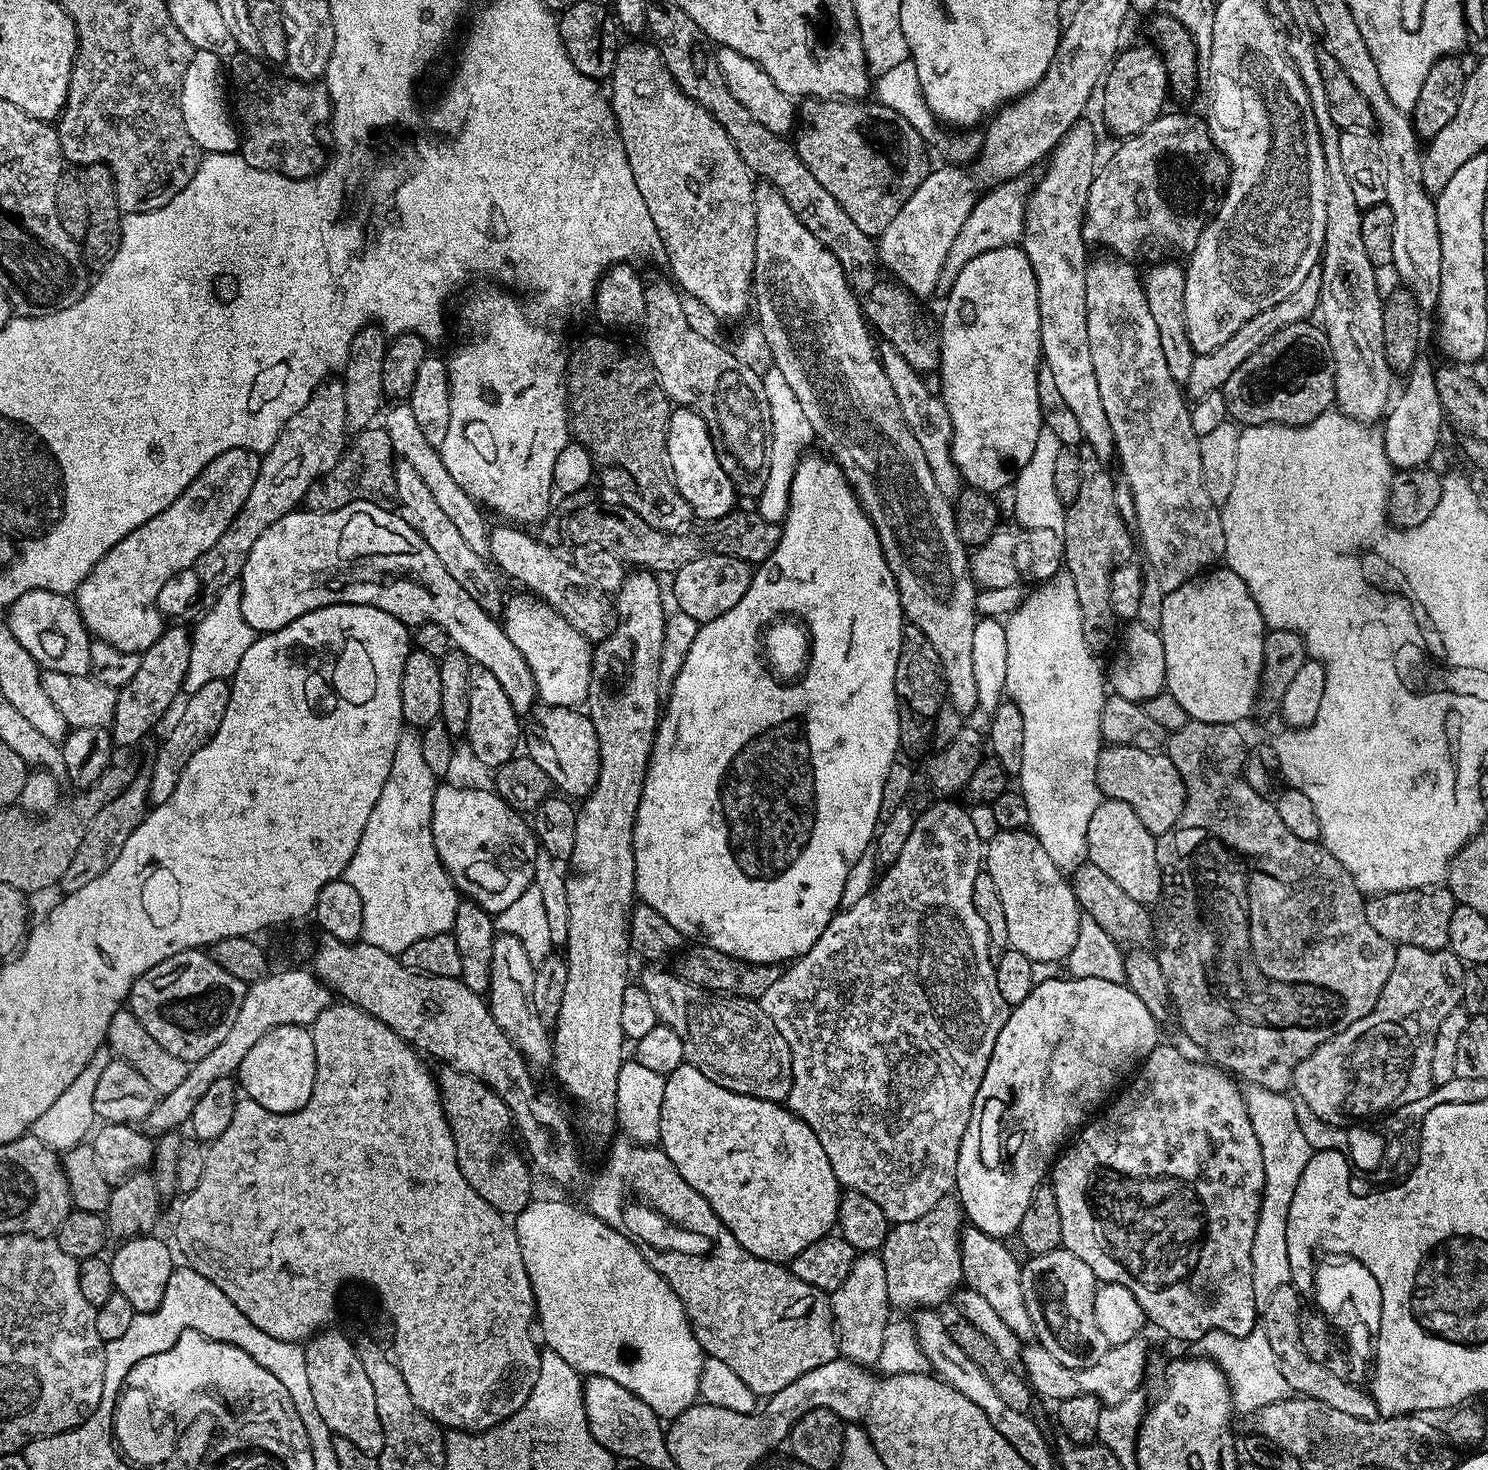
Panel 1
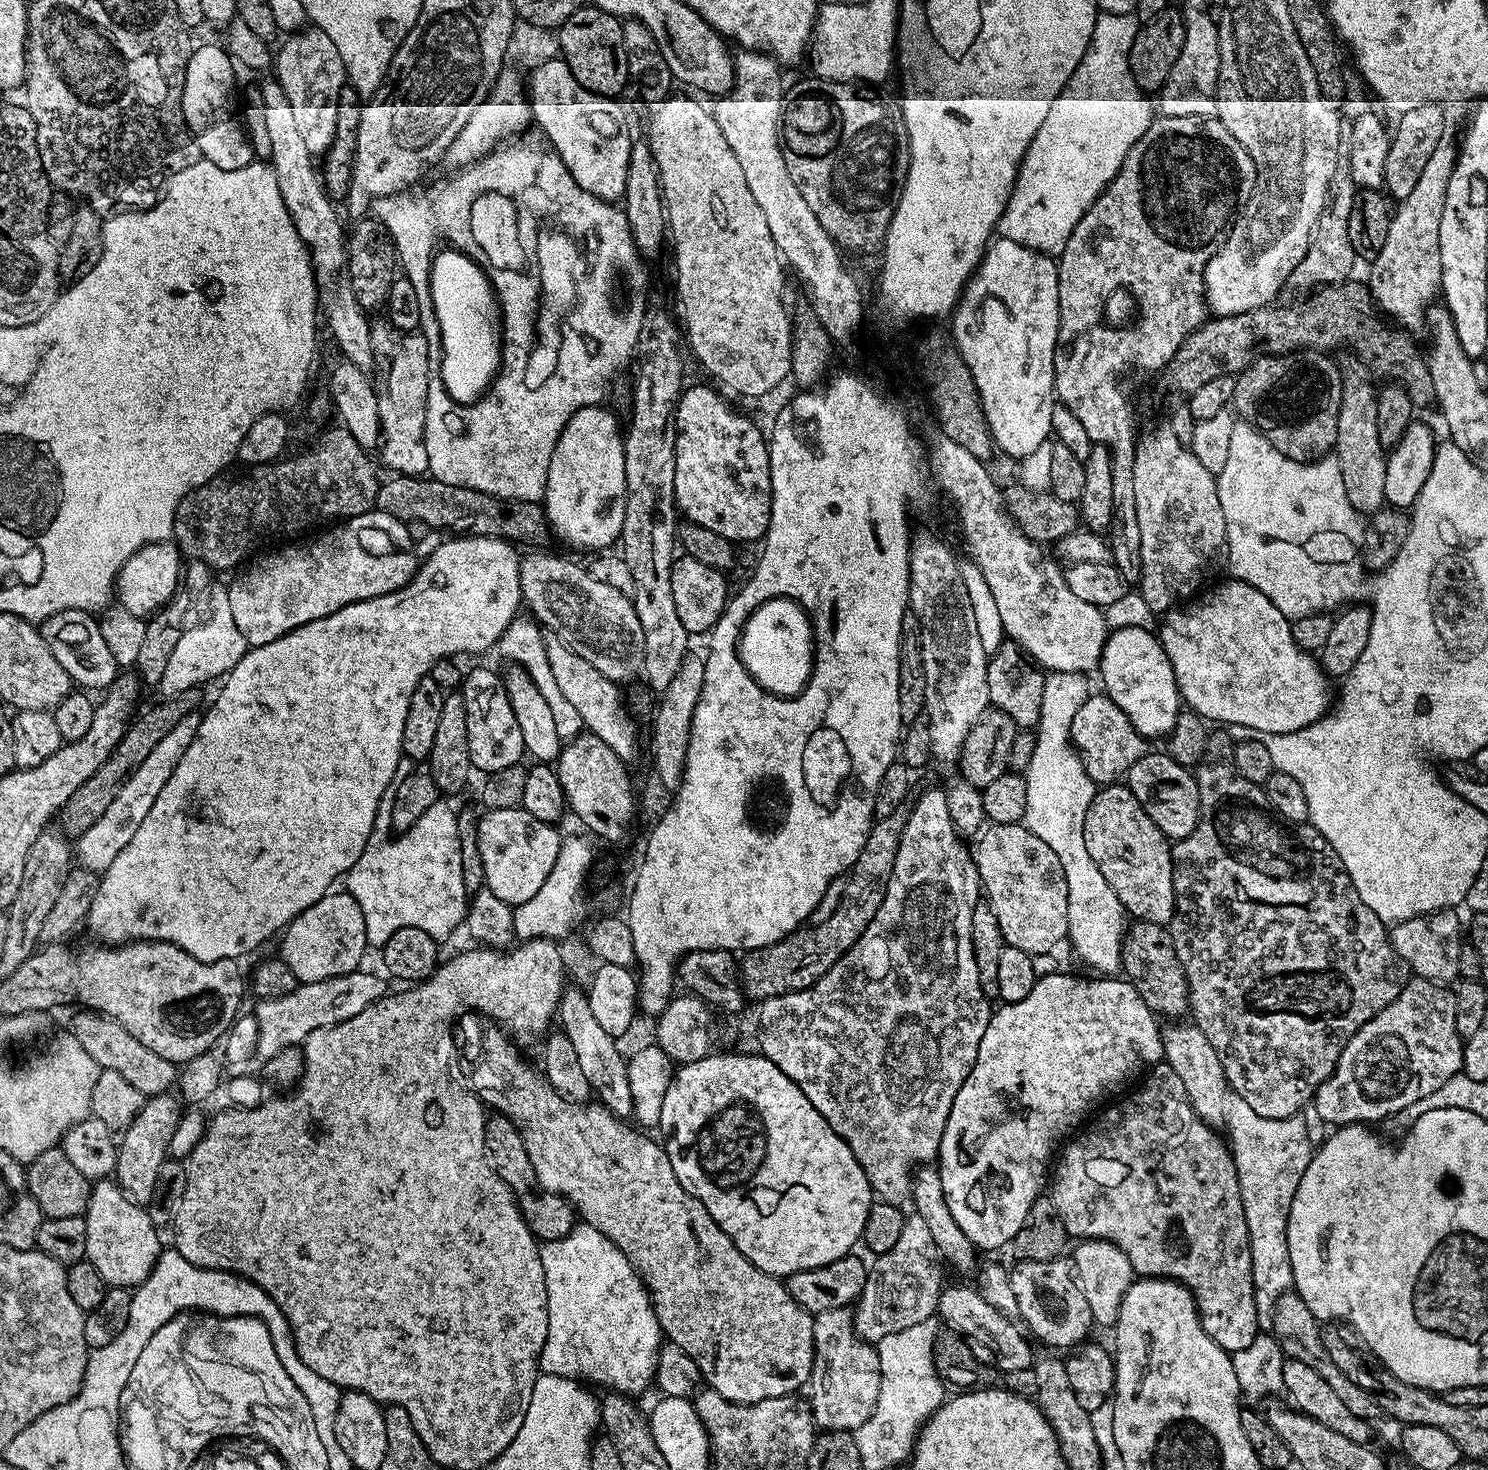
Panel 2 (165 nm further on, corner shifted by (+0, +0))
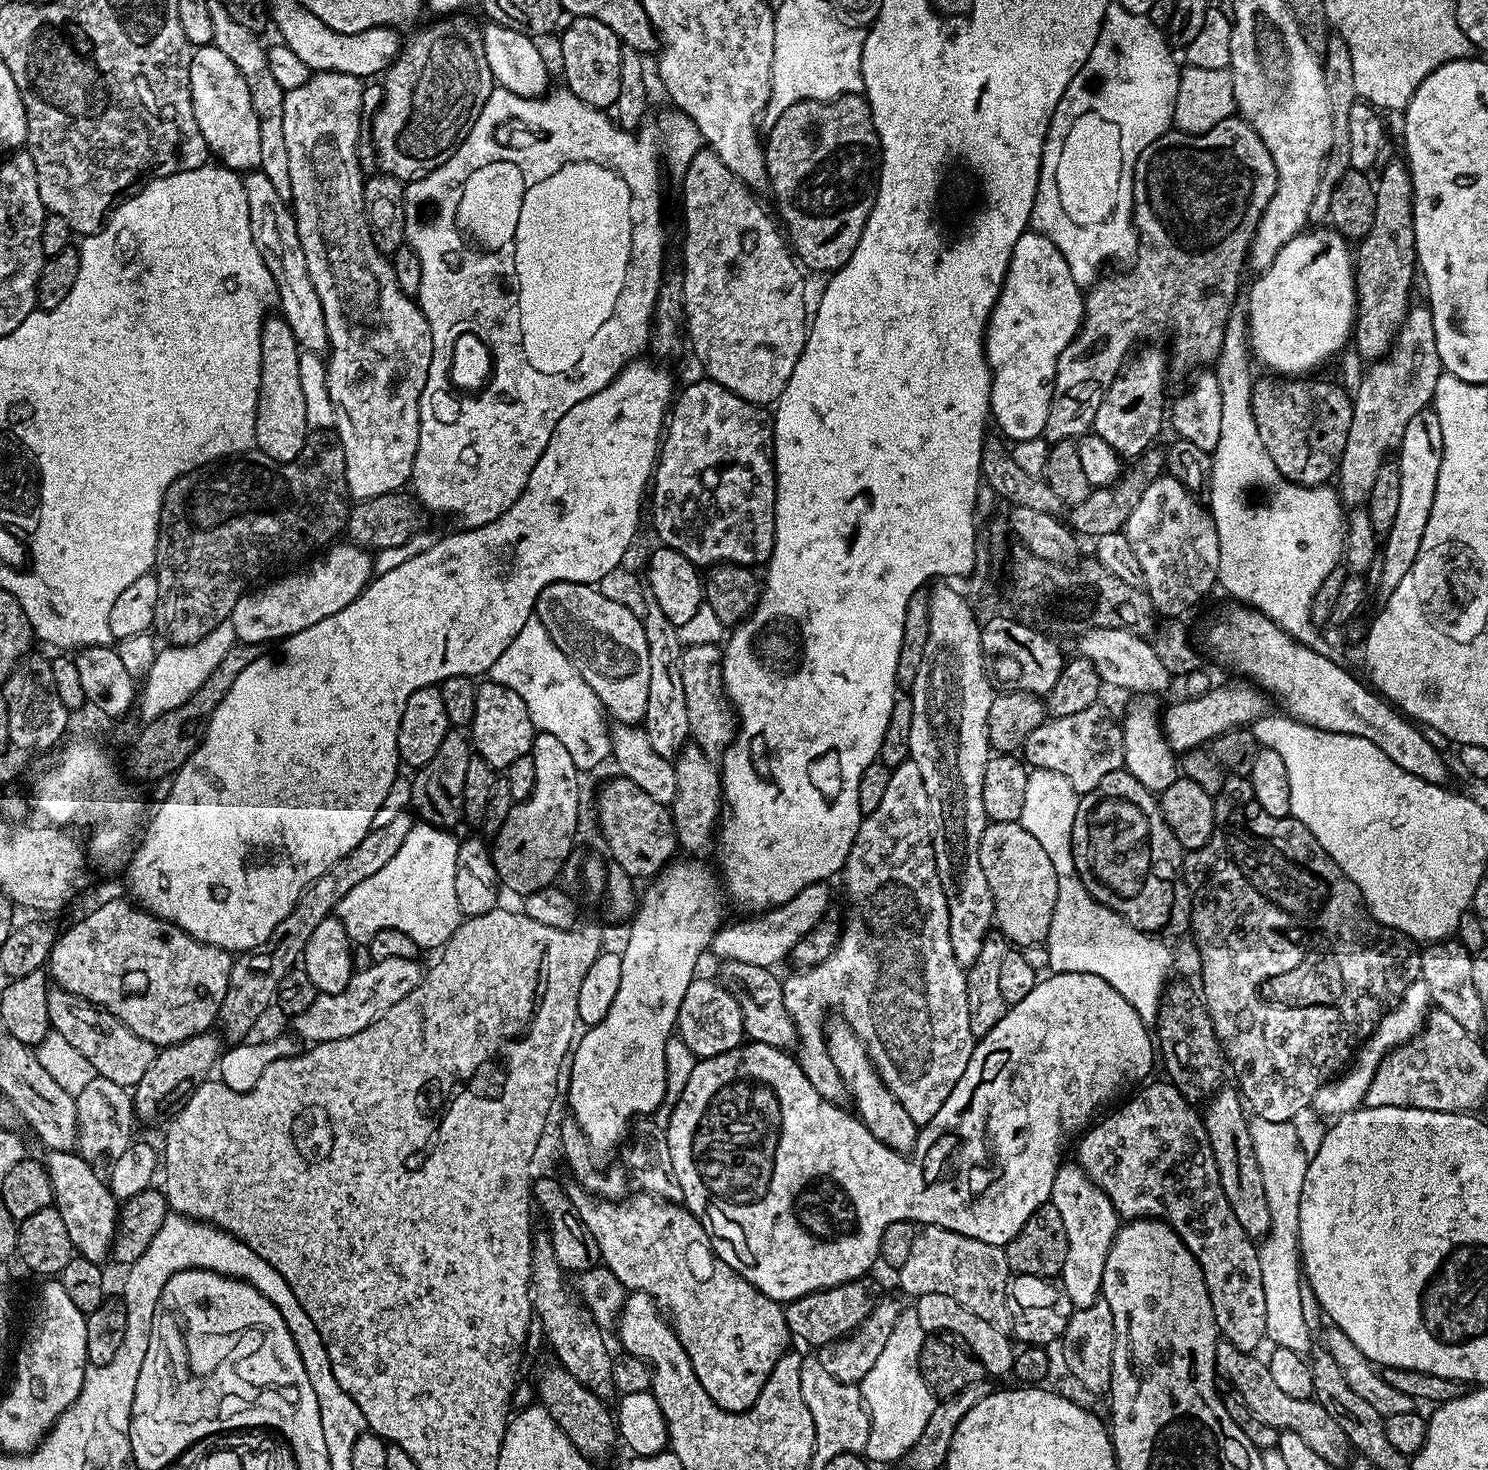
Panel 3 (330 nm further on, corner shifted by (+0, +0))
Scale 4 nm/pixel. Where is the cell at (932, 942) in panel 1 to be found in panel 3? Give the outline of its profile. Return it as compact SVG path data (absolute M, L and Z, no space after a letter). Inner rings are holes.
M909 758L902 762L897 768L892 769L890 774L890 783L886 786L886 794L882 802L872 812L867 813L861 819L860 829L850 846L850 854L846 858L842 869L844 876L844 888L848 891L848 913L842 916L842 927L840 930L840 940L836 948L826 959L818 962L813 968L805 968L797 971L797 976L784 976L782 983L784 986L784 1002L786 1010L796 1027L796 1038L798 1047L795 1049L794 1056L798 1061L800 1069L806 1074L806 1078L812 1084L813 1092L822 1094L822 1098L833 1102L840 1102L845 1099L846 1089L834 1062L830 1062L828 1045L826 1043L826 1015L824 1011L827 1008L833 1008L833 1013L838 1014L839 1019L844 1020L854 1030L854 1034L866 1046L868 1057L872 1059L872 1064L878 1070L882 1082L906 1106L906 1114L914 1118L917 1126L923 1126L942 1110L942 1102L954 1090L958 1078L962 1078L962 1070L966 1070L966 1062L970 1062L970 1054L974 1047L974 1037L970 1030L970 1010L966 1006L966 972L965 969L957 963L954 958L954 952L950 946L950 914L946 906L946 894L940 885L938 870L934 862L934 846L932 845L932 819L930 818L930 798L926 798L926 786L922 783L922 773L918 766Z

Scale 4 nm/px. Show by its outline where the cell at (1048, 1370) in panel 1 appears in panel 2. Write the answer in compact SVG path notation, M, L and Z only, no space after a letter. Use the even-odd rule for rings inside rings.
M949 1283L940 1292L936 1311L943 1327L953 1328L959 1336L967 1338L973 1345L992 1352L991 1359L1001 1373L1033 1367L1033 1341L1026 1335L1025 1329L1013 1317L1003 1316L998 1310L994 1310L994 1306L990 1306L990 1302L986 1302L986 1298L982 1298L975 1287L967 1288L964 1284Z

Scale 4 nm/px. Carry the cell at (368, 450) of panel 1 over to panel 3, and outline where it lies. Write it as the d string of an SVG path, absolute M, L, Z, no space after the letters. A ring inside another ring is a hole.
M332 430L309 431L302 454L285 464L274 462L274 458L258 450L249 450L225 458L222 468L215 468L212 463L202 465L200 476L190 472L190 482L200 492L190 494L184 490L182 494L165 494L160 511L154 565L160 597L155 627L160 628L169 645L193 644L198 642L198 638L206 638L210 630L231 617L238 598L242 598L257 583L255 580L260 572L270 570L270 562L280 564L280 558L288 550L300 548L300 540L313 540L317 546L331 545L339 537L336 535L347 529L350 511L346 458L340 438Z

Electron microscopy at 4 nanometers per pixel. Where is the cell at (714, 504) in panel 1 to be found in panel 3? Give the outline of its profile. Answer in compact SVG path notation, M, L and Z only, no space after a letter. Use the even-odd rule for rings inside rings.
M707 378L696 380L684 389L679 389L674 403L670 408L670 415L666 421L666 431L662 436L662 443L650 481L650 508L652 504L652 528L661 545L678 550L690 562L697 566L711 566L714 564L743 564L745 566L767 565L772 547L774 546L774 522L776 521L776 458L772 447L773 417L768 416L759 404L751 404L743 400L738 394L726 390L718 382Z

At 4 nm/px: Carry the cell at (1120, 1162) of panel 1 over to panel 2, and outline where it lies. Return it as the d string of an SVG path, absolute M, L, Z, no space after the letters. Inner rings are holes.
M1167 1062L1152 1065L1139 1084L1140 1089L1137 1092L1129 1091L1123 1099L1116 1102L1121 1102L1121 1104L1113 1103L1108 1106L1113 1106L1113 1108L1105 1107L1099 1113L1099 1115L1101 1114L1100 1120L1094 1121L1095 1119L1093 1119L1079 1133L1081 1136L1077 1140L1069 1139L1063 1145L1065 1148L1064 1153L1062 1153L1063 1148L1059 1153L1061 1156L1060 1165L1056 1168L1056 1181L1053 1182L1052 1189L1050 1189L1052 1201L1058 1210L1058 1218L1062 1218L1062 1226L1068 1232L1069 1237L1080 1240L1109 1240L1111 1244L1118 1246L1118 1250L1122 1250L1122 1254L1126 1254L1126 1258L1130 1258L1130 1266L1137 1277L1176 1280L1192 1295L1196 1303L1196 1313L1200 1316L1202 1330L1206 1330L1206 1334L1210 1338L1214 1338L1214 1342L1218 1342L1218 1346L1222 1346L1222 1350L1226 1350L1230 1354L1246 1350L1258 1335L1260 1323L1256 1317L1256 1307L1254 1306L1250 1234L1246 1226L1246 1214L1242 1210L1242 1194L1236 1167L1232 1161L1232 1149L1226 1143L1225 1137L1221 1133L1220 1136L1216 1133L1219 1131L1213 1125L1205 1124L1200 1120L1198 1114L1192 1109L1192 1103L1188 1101L1188 1095L1182 1086L1182 1078L1178 1078L1178 1074L1174 1074L1174 1070Z

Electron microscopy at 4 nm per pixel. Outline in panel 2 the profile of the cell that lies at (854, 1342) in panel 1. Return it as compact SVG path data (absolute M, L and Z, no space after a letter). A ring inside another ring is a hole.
M849 1307L815 1313L812 1325L815 1354L808 1383L812 1419L817 1429L825 1432L855 1433L877 1406L881 1388L879 1351L871 1341L856 1335L855 1315Z

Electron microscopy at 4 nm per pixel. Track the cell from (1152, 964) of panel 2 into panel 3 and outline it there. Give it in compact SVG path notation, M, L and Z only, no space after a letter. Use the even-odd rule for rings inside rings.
M1169 983L1160 998L1160 1009L1156 1015L1154 1036L1158 1041L1158 1056L1164 1059L1164 1072L1167 1079L1188 1099L1189 1104L1196 1106L1207 1101L1221 1087L1224 1072L1226 1076L1226 1061L1223 1051L1214 1034L1214 1026L1208 1017L1208 1011L1204 1005L1204 997L1195 987L1188 984Z

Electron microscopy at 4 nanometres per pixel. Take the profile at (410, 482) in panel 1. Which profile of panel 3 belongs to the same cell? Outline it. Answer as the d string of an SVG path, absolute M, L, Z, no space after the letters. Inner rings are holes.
M249 170L243 173L242 179L246 206L250 206L250 234L276 283L279 311L290 330L294 330L294 338L305 353L327 353L326 318L322 318L322 302L318 302L318 290L314 290L310 270L306 270L306 254L302 254L302 242L298 242L298 226L289 201L274 190L264 172Z

